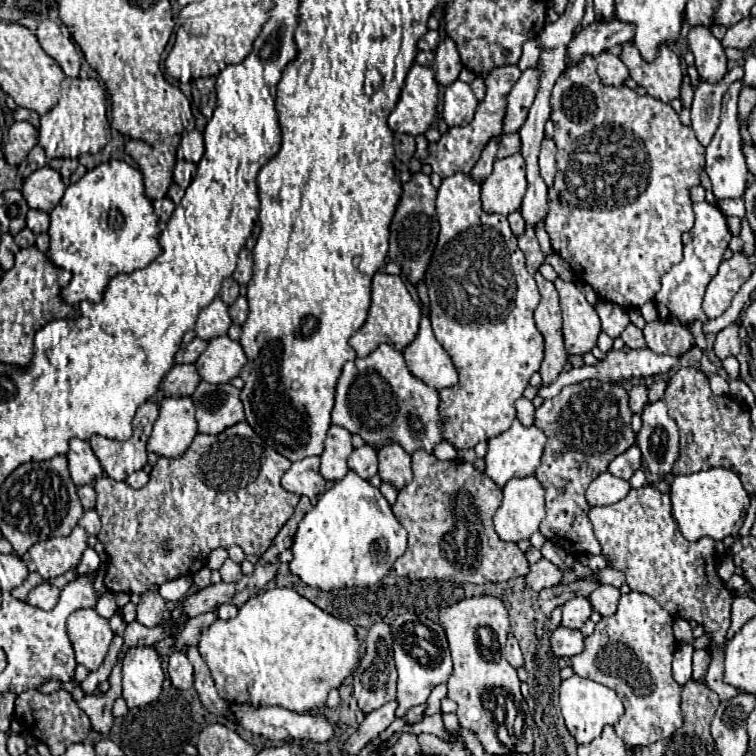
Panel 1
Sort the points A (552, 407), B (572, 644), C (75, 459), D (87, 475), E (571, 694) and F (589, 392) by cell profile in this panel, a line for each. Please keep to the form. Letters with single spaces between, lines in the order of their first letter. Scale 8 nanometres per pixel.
A F
B
C D
E

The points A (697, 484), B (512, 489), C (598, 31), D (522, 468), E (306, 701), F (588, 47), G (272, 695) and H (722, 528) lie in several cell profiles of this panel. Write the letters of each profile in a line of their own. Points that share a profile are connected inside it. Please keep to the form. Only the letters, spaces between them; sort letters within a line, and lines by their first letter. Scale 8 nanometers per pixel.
A H
B
C F
D
E G

